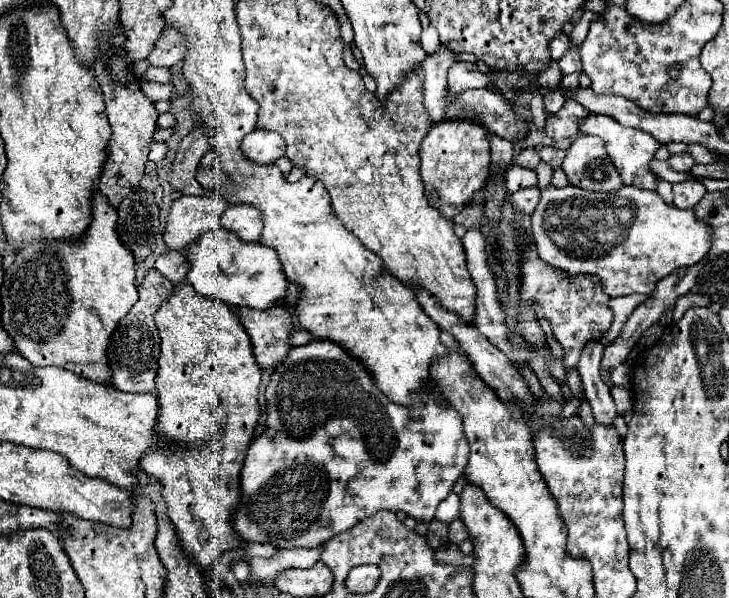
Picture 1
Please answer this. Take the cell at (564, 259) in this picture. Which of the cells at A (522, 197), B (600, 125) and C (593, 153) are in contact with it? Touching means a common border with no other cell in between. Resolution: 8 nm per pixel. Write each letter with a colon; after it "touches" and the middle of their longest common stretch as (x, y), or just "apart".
A: touches (537, 201)
B: touches (639, 188)
C: touches (595, 190)

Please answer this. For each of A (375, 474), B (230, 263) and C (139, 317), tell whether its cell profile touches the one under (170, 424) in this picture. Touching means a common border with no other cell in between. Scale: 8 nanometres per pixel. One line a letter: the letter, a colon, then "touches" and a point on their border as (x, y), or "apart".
A: touches (240, 493)
B: touches (207, 296)
C: touches (159, 338)

